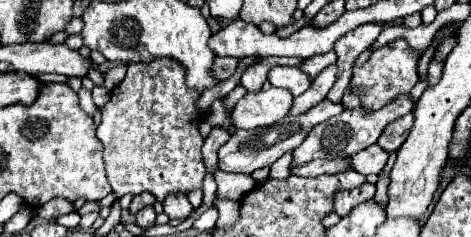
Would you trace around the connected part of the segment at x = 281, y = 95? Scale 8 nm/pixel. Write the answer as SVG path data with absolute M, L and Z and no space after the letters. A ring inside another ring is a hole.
M285 88L261 90L257 94L245 94L233 108L235 128L251 130L257 126L269 126L289 114L293 106L293 94Z

